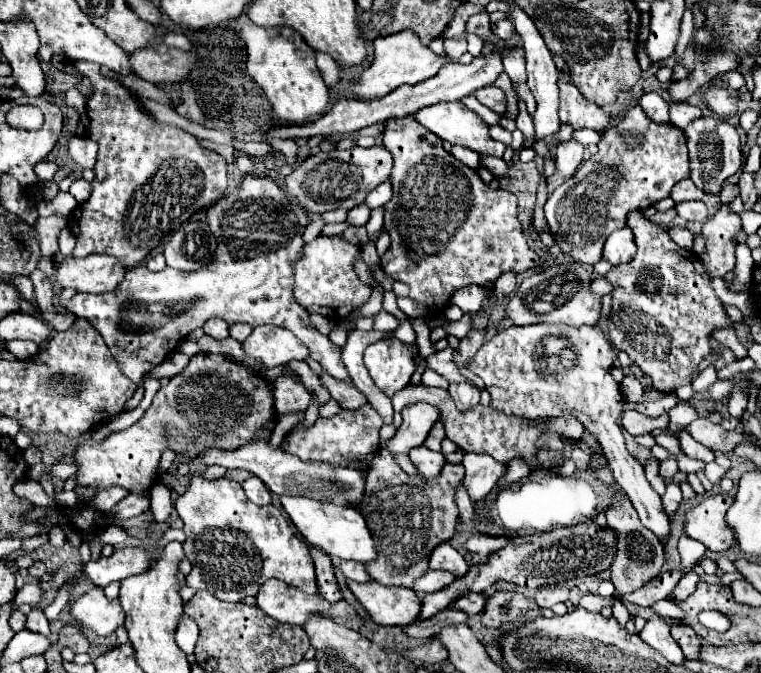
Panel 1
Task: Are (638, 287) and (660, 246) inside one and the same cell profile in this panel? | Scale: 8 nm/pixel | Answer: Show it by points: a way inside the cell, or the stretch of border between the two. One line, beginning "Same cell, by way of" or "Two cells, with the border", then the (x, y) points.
Same cell, by way of (649, 267)

